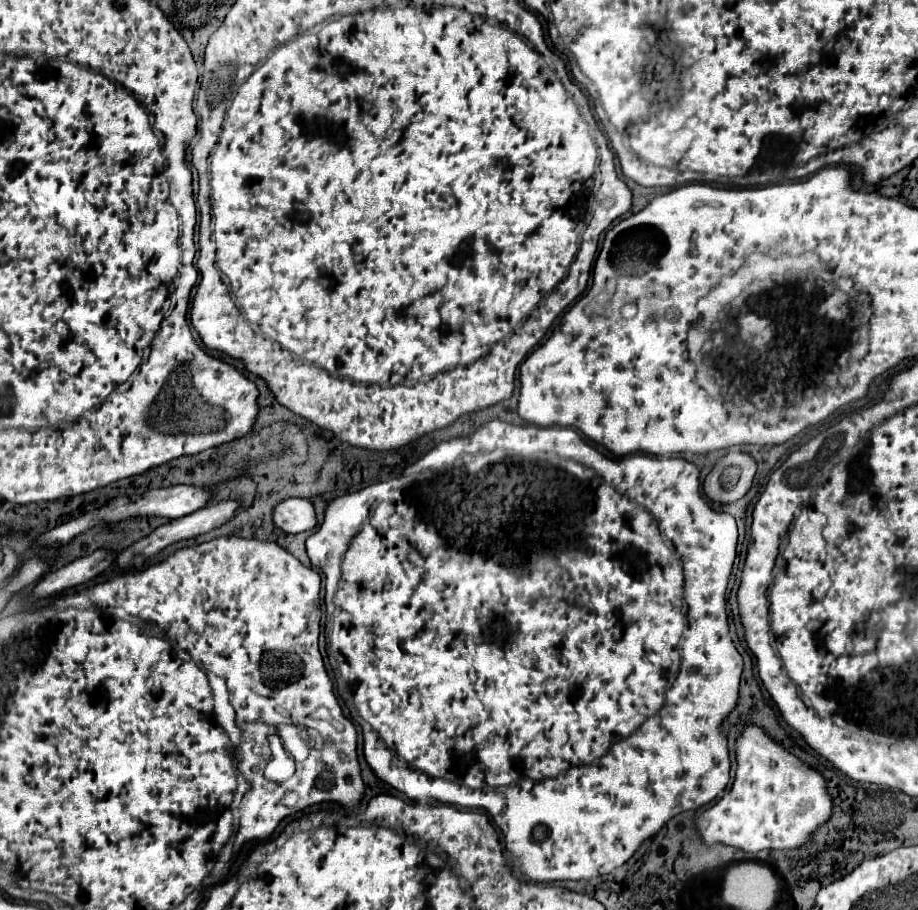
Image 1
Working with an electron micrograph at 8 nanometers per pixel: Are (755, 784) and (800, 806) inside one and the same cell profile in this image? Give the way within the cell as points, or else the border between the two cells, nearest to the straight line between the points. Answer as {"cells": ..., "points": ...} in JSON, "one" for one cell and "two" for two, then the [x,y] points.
{"cells":"one","points":[[774,797]]}

